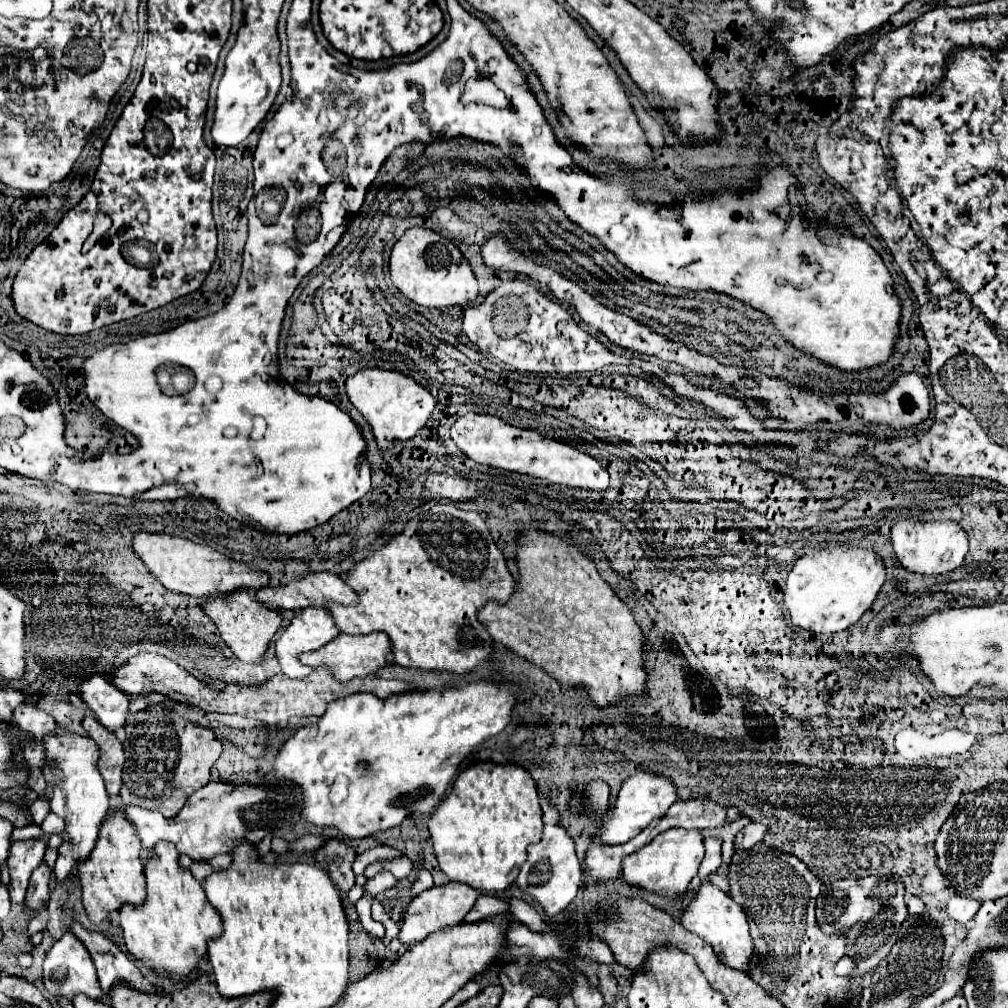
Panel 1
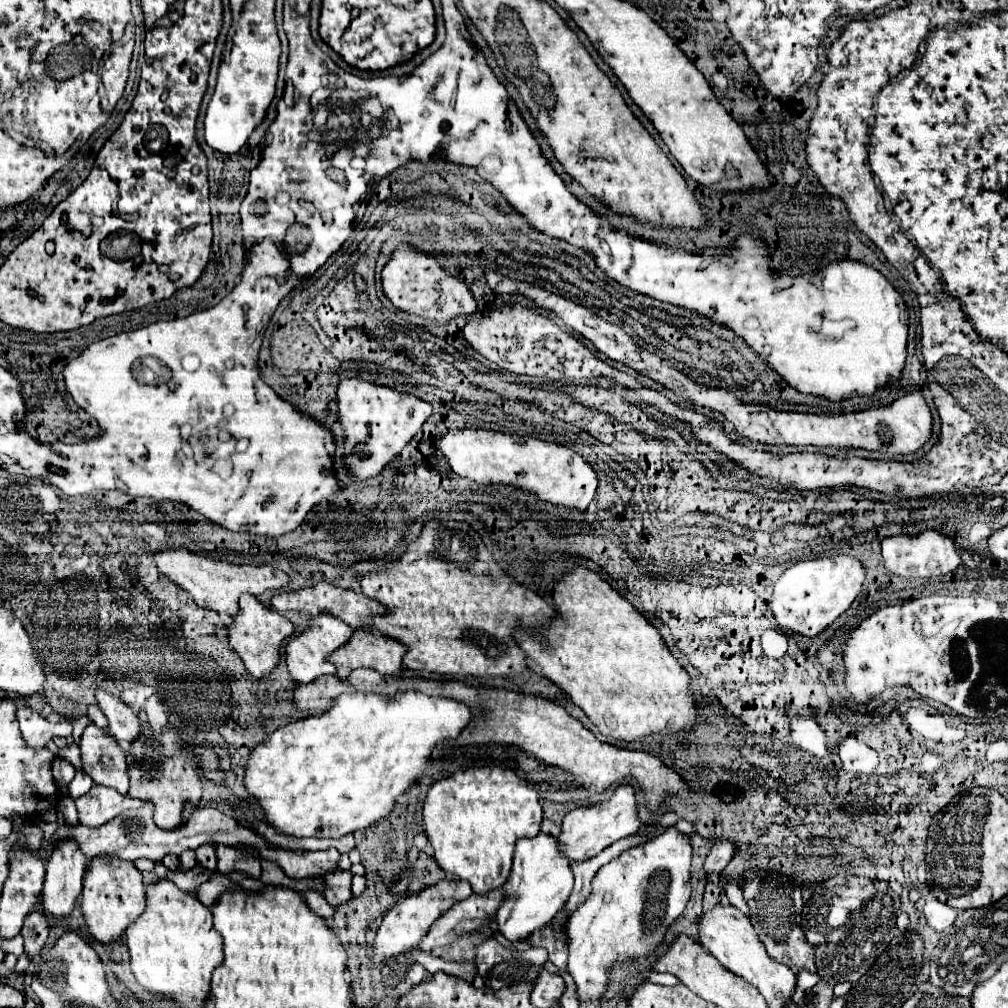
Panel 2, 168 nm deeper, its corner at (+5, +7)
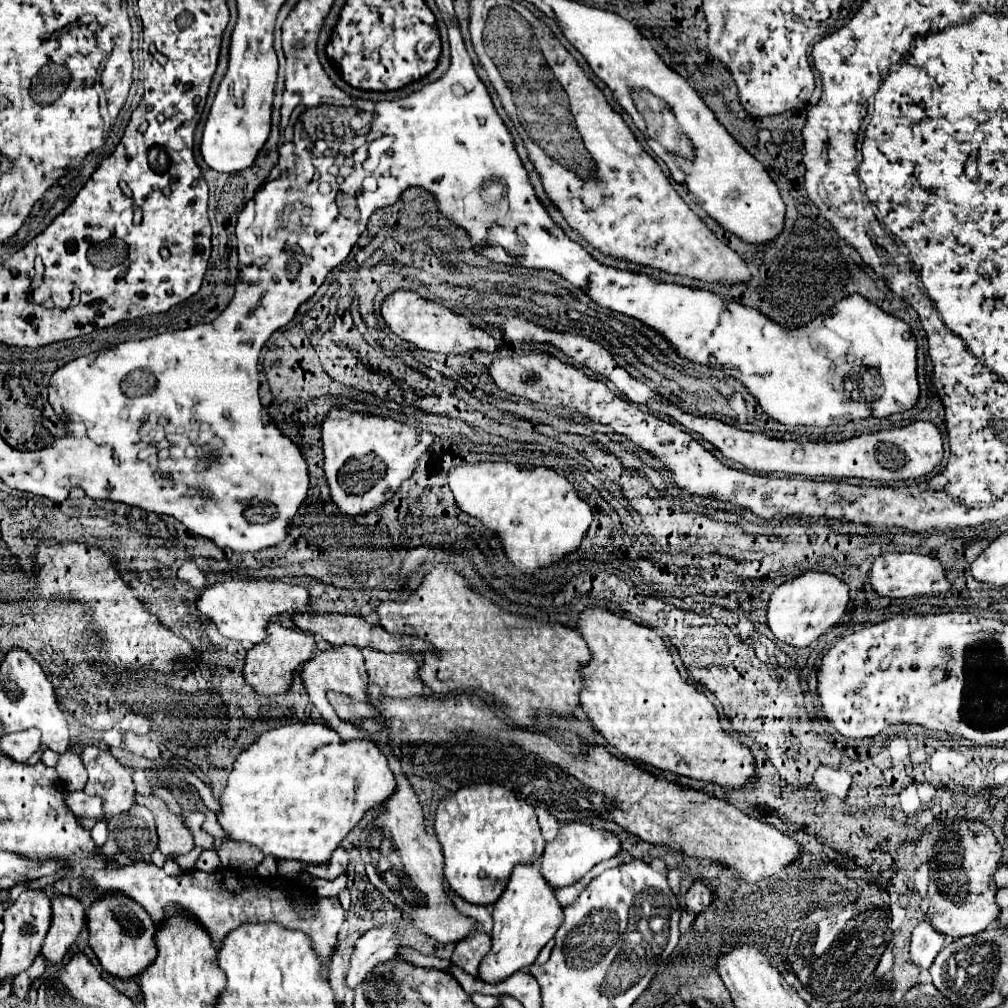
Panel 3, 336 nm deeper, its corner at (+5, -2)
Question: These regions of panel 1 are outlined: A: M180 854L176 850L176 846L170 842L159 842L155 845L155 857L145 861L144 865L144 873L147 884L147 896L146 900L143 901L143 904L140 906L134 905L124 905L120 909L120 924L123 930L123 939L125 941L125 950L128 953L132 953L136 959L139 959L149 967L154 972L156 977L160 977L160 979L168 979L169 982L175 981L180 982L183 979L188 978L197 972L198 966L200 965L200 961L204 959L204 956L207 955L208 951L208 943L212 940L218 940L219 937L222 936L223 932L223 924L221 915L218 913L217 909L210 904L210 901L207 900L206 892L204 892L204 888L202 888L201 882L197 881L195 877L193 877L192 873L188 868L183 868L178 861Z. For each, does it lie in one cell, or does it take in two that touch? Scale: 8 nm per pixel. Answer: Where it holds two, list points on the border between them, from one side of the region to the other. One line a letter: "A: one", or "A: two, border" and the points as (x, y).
A: one

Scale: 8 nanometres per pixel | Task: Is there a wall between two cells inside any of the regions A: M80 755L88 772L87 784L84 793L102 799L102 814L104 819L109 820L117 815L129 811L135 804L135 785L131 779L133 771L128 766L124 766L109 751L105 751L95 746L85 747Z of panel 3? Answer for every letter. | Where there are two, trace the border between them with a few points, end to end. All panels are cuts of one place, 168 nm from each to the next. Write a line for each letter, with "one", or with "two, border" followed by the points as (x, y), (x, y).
A: one

